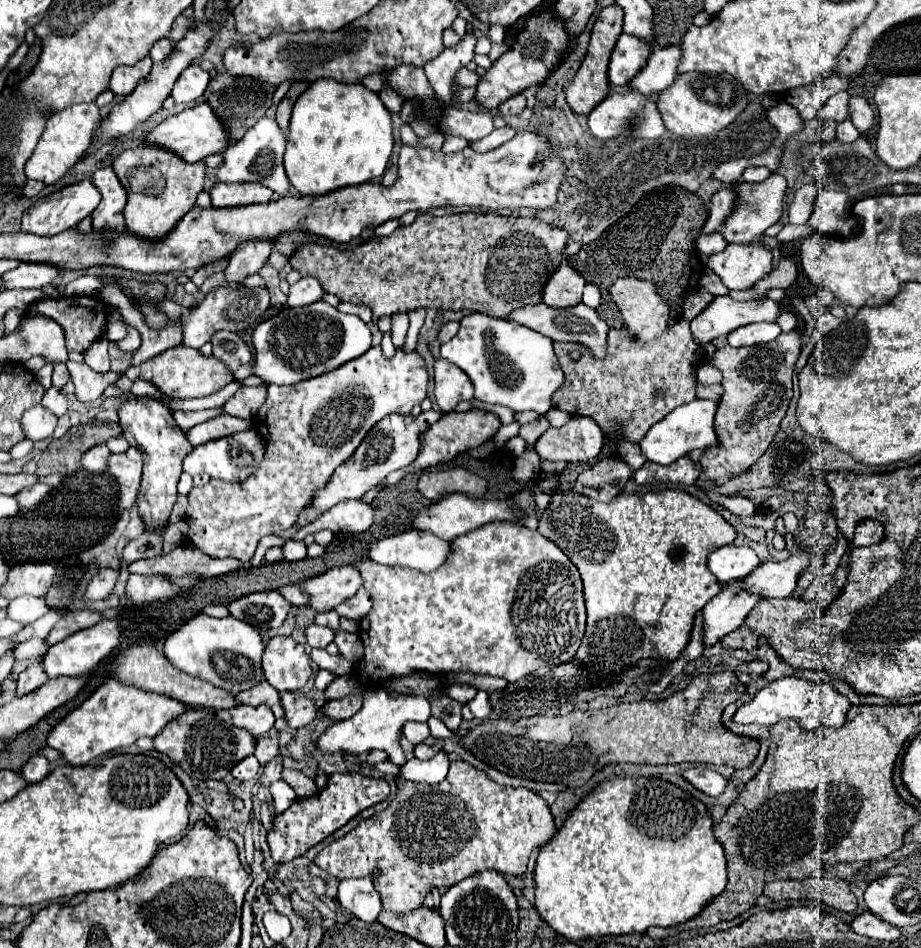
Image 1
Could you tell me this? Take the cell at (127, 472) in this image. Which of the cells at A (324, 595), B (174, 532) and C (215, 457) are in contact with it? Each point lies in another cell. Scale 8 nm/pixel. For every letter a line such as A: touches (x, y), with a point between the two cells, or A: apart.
A: apart
B: apart
C: apart

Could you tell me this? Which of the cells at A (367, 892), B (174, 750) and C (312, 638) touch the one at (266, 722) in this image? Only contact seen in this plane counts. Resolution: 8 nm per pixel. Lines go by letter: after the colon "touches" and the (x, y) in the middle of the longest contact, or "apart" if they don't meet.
A: apart
B: touches (236, 726)
C: apart

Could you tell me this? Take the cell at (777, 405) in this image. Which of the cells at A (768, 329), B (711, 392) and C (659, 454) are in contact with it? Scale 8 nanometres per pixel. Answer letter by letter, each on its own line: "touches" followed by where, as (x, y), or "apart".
A: touches (753, 344)
B: touches (721, 393)
C: touches (713, 428)

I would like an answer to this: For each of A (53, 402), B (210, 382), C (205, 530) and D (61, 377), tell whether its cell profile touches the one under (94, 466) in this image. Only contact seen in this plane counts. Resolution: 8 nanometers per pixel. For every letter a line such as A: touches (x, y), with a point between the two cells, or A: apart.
A: apart
B: apart
C: apart
D: apart

